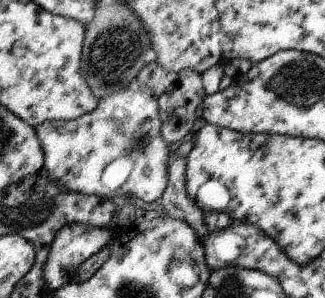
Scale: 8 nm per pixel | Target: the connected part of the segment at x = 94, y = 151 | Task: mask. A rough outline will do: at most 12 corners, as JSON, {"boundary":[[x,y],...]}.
{"boundary":[[136,79],[36,127],[63,190],[162,198],[169,143]]}

